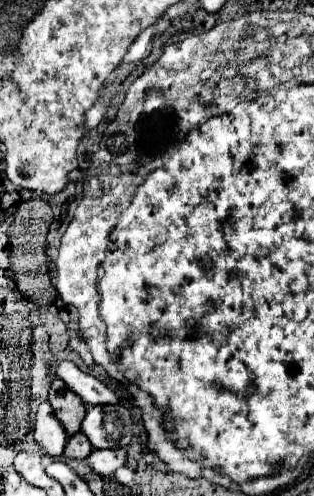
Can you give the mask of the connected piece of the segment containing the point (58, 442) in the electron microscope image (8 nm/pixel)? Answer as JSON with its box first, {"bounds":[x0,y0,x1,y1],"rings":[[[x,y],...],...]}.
{"bounds":[33,401,67,457],"rings":[[[47,401],[39,405],[33,435],[35,435],[35,441],[43,447],[43,453],[47,453],[51,457],[59,457],[63,453],[67,435],[65,435],[65,429],[61,427],[61,423],[57,421],[57,417],[53,415],[53,409],[49,407]]]}

